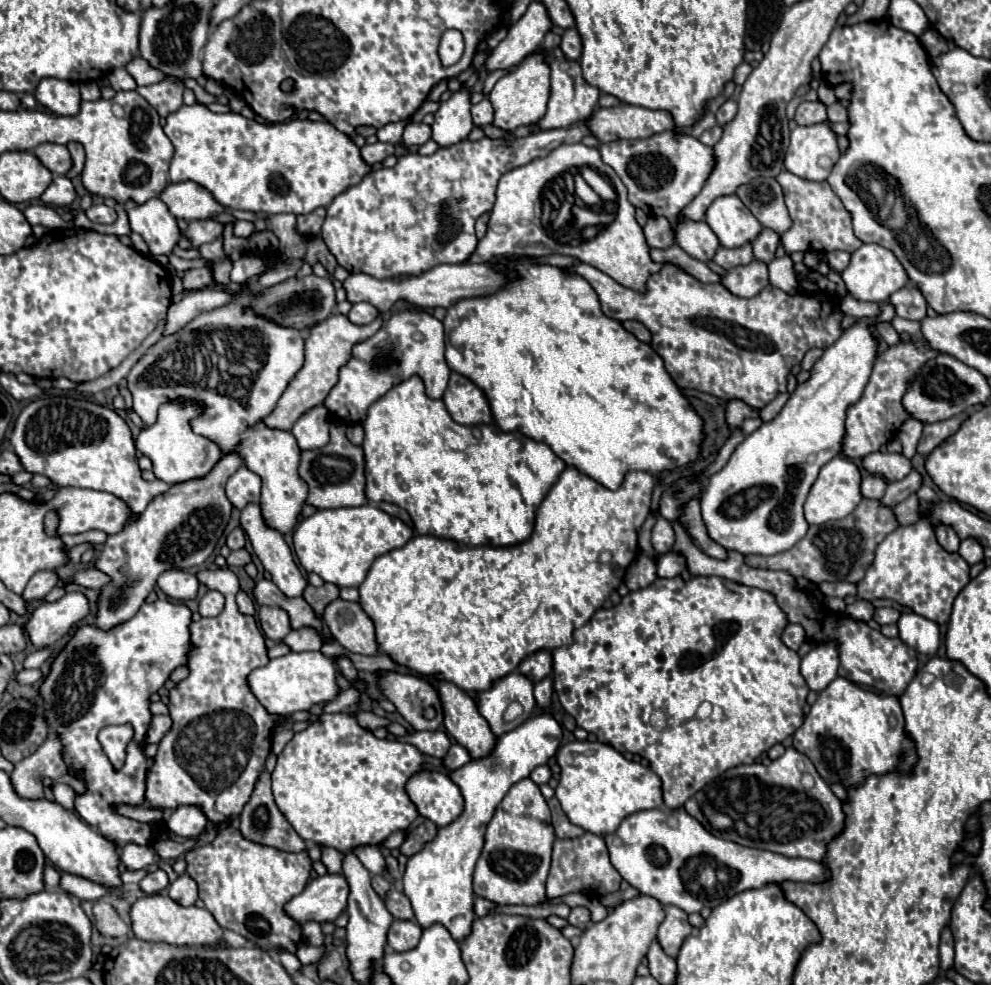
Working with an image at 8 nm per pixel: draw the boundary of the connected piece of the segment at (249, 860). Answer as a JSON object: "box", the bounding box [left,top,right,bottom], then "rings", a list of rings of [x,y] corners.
{"box":[185,826,313,952],"rings":[[[229,826],[221,830],[211,844],[187,852],[185,862],[185,872],[199,886],[199,898],[221,928],[233,930],[261,948],[295,952],[301,940],[301,926],[283,912],[283,906],[293,896],[301,894],[309,880],[313,862],[307,852],[291,854],[249,842],[237,828]]]}

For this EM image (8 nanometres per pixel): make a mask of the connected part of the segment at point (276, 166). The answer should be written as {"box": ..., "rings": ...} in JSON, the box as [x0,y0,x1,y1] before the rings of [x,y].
{"box":[163,102,369,214],"rings":[[[199,102],[193,106],[183,104],[165,120],[167,124],[163,126],[163,130],[175,146],[175,156],[169,168],[169,180],[173,184],[185,180],[197,182],[199,186],[213,192],[219,204],[233,210],[251,210],[265,214],[309,214],[319,206],[329,206],[329,202],[333,202],[337,194],[357,184],[369,172],[369,166],[363,162],[359,148],[353,144],[353,140],[329,122],[293,118],[289,122],[263,124],[257,120],[249,120],[237,112],[211,112],[205,104]]]}

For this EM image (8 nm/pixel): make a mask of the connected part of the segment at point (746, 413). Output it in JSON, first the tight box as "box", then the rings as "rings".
{"box":[725,400,759,428],"rings":[[[729,400],[725,408],[725,420],[729,428],[737,428],[743,424],[745,418],[757,418],[759,410],[747,406],[743,400]]]}

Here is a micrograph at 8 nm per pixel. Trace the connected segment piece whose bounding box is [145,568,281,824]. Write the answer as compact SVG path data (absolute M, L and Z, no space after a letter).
M229 568L217 570L199 570L197 574L199 584L217 590L225 596L225 608L215 618L201 618L199 622L189 624L191 634L191 650L187 654L187 668L189 676L175 684L169 690L169 716L173 720L171 730L159 742L155 762L151 766L145 800L151 808L179 808L179 806L197 806L209 822L223 822L227 818L235 818L241 814L243 806L251 798L255 780L265 770L265 760L271 752L271 730L279 724L281 716L271 716L267 710L257 702L257 698L247 688L247 676L251 670L265 666L269 662L265 638L257 628L253 616L241 614L235 604L235 594L239 592L239 580Z

